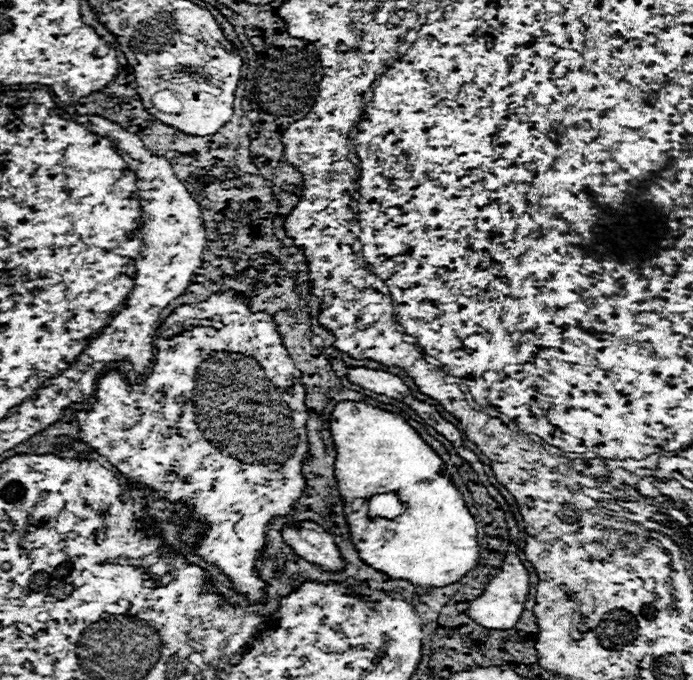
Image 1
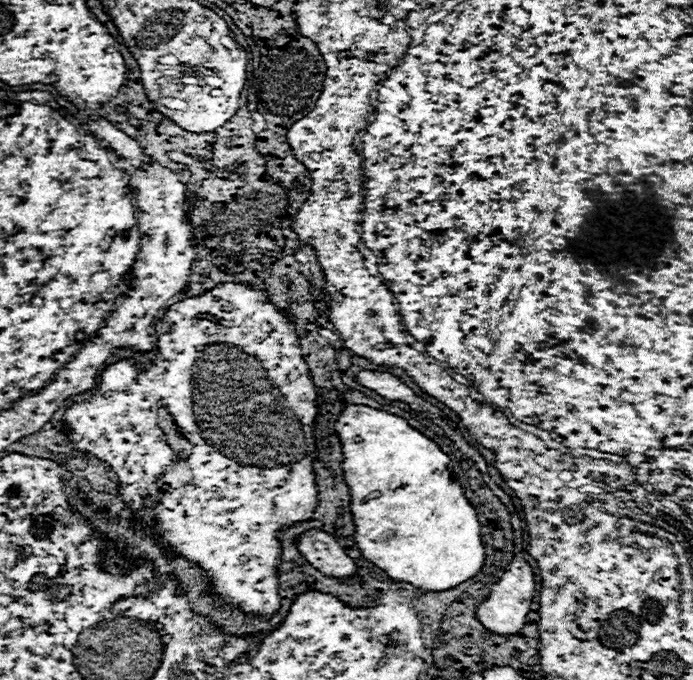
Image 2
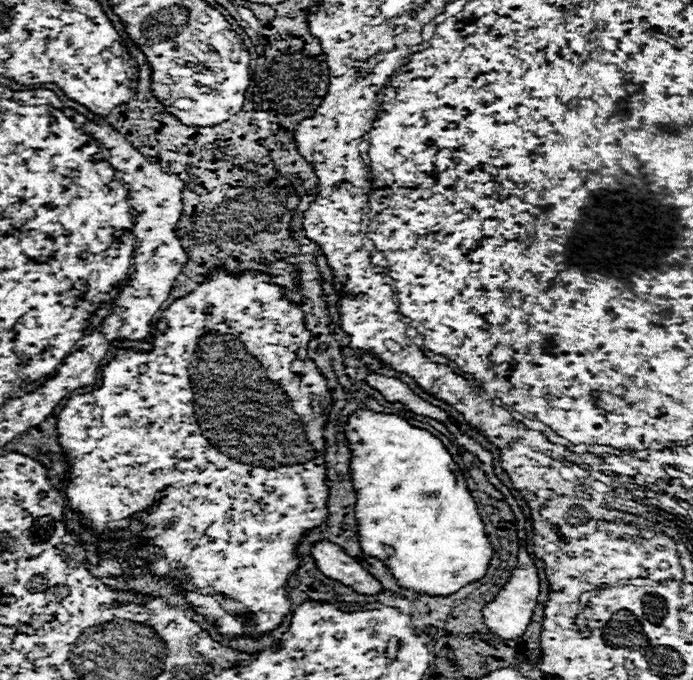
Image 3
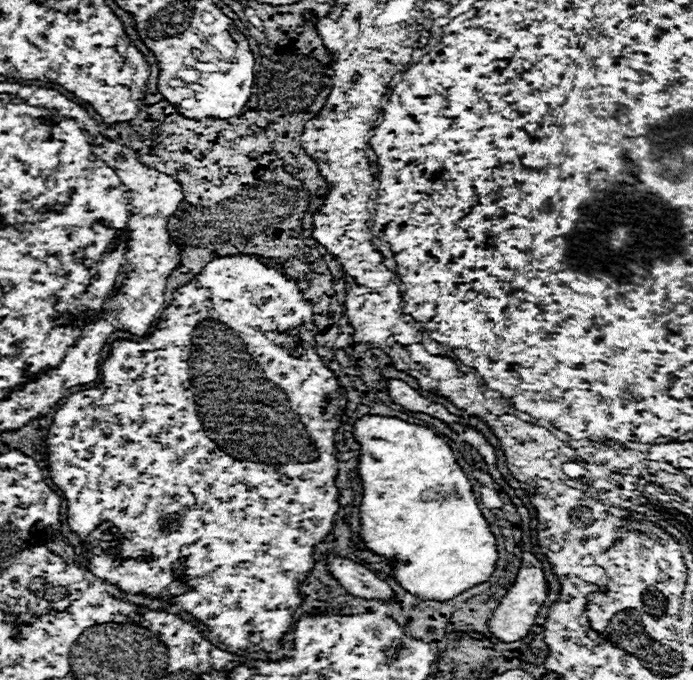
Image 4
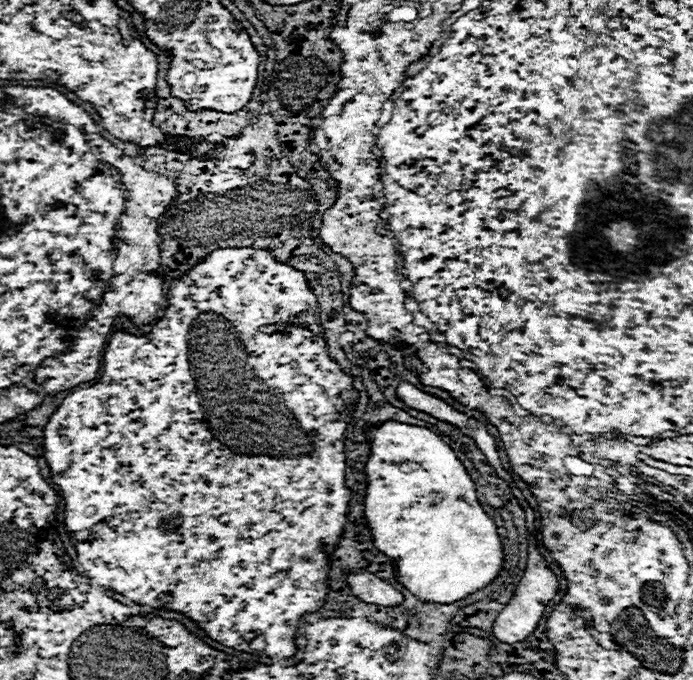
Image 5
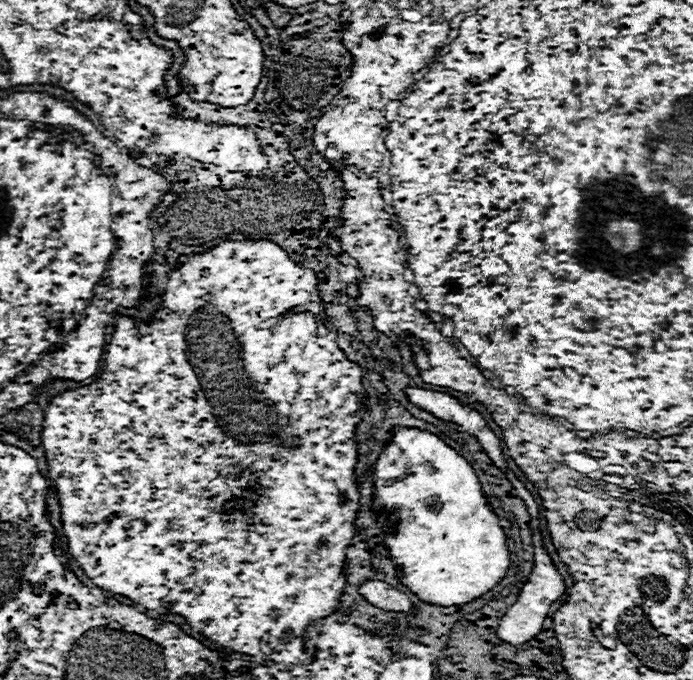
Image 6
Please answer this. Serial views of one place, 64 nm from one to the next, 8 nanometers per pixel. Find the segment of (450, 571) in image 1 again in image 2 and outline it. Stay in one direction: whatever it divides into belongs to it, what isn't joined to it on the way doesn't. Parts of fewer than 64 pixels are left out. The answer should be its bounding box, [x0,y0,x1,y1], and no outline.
[334,404,484,590]

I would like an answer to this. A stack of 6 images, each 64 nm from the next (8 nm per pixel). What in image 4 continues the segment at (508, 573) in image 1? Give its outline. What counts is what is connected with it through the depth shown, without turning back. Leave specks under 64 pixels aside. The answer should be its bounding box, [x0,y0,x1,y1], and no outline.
[488,572,546,642]

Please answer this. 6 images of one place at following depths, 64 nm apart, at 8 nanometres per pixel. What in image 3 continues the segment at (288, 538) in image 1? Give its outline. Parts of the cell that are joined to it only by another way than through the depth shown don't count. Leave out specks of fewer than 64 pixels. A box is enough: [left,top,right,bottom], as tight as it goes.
[310,540,382,594]

